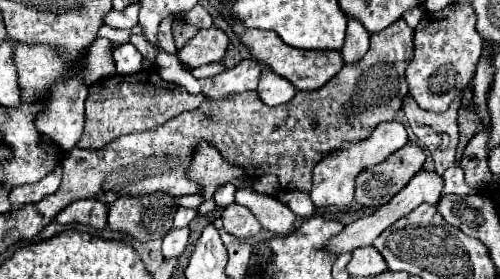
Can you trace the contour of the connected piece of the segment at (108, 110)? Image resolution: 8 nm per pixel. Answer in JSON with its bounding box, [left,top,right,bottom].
[76,67,204,149]

